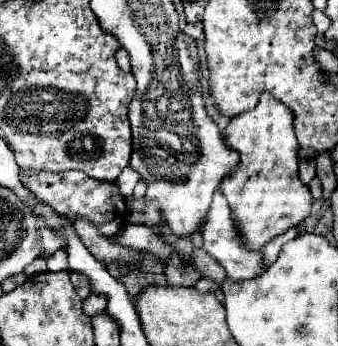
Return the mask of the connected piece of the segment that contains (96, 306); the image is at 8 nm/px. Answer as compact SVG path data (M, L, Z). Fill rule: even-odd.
M88 296L88 298L84 300L84 312L86 312L86 316L90 316L90 318L102 314L104 308L106 308L106 302L102 300L102 296Z

